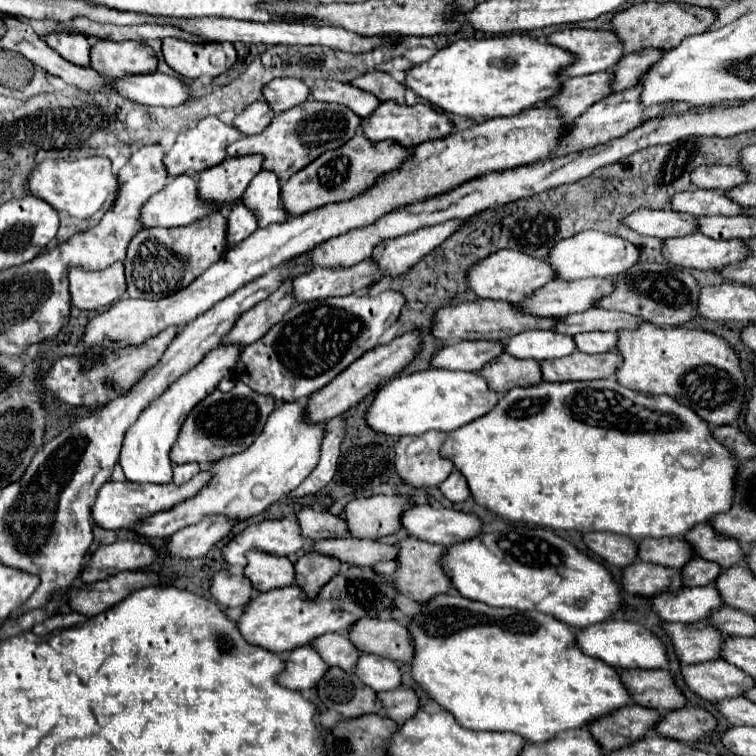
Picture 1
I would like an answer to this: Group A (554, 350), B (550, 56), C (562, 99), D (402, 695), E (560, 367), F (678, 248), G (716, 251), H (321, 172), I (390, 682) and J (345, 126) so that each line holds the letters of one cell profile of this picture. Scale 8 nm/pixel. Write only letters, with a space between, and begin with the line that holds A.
A
B
C
D
E
F G
H
I
J

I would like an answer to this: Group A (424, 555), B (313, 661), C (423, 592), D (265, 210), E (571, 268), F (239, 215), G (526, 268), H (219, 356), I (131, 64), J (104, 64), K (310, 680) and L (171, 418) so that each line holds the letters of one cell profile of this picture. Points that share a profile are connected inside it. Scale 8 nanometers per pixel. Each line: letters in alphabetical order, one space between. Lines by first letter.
A C
B K
D
E
F
G
H L
I J

